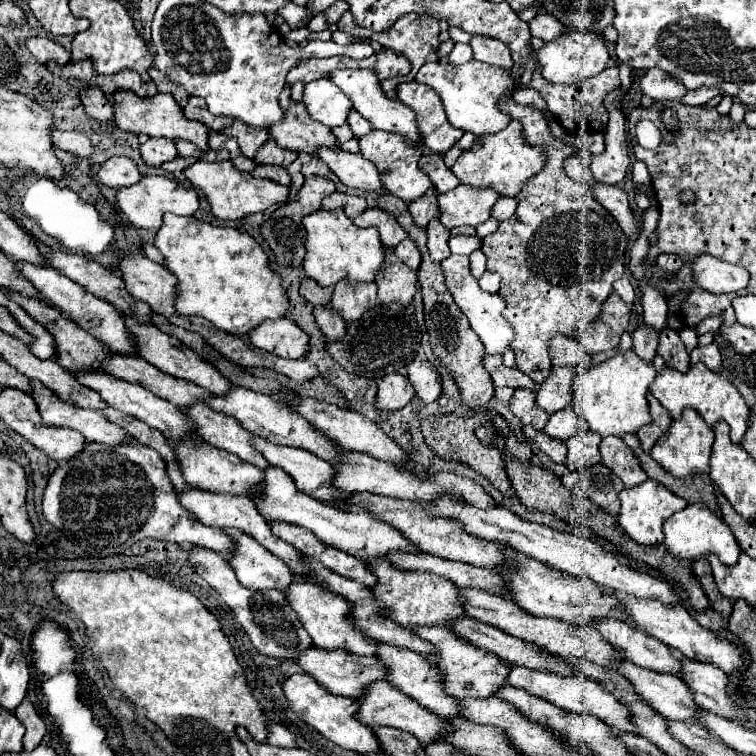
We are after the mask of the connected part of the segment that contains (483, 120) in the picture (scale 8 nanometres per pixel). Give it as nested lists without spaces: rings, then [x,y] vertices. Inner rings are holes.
[[[470,60],[462,66],[430,62],[418,70],[416,80],[420,84],[428,84],[430,88],[434,88],[438,92],[444,112],[448,116],[448,122],[456,128],[468,130],[476,136],[484,136],[484,134],[494,134],[494,132],[502,130],[512,120],[510,114],[504,114],[496,106],[500,102],[502,94],[510,94],[514,90],[512,76],[502,68],[488,66],[478,60]]]

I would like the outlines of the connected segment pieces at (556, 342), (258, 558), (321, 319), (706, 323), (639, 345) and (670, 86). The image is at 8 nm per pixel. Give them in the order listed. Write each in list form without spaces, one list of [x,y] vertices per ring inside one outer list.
[[[556,334],[554,340],[550,340],[550,360],[552,366],[578,366],[582,364],[584,368],[588,368],[590,356],[584,350],[584,346],[572,338],[572,336],[560,336]]]
[[[224,530],[224,532],[234,536],[236,550],[228,562],[232,564],[238,580],[246,588],[250,590],[276,588],[280,592],[288,590],[288,586],[294,582],[294,576],[282,560],[266,552],[266,548],[262,548],[256,540],[250,540],[250,536],[242,532],[234,530]]]
[[[324,304],[324,306],[316,306],[314,308],[314,316],[316,322],[320,326],[320,330],[324,332],[326,340],[342,340],[342,336],[346,334],[346,322],[344,318],[332,308],[332,304]]]
[[[708,316],[708,318],[704,318],[700,324],[698,324],[698,328],[696,328],[696,332],[698,334],[704,334],[704,332],[718,332],[718,328],[722,326],[724,322],[718,318],[718,316]]]
[[[642,324],[638,326],[634,332],[632,332],[632,348],[634,352],[642,358],[642,360],[648,360],[652,362],[652,358],[656,356],[656,348],[658,348],[658,332],[656,328],[648,326],[648,324]]]
[[[650,68],[642,80],[640,80],[640,90],[642,94],[648,94],[652,100],[680,100],[686,94],[686,86],[682,82],[674,80],[674,76],[668,76],[660,68]]]

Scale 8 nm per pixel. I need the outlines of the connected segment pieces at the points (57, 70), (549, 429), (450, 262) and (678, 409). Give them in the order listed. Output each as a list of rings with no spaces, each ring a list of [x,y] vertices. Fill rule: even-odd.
[[[50,60],[48,64],[48,70],[56,76],[64,76],[64,78],[78,78],[78,80],[84,80],[86,84],[92,82],[94,78],[94,68],[90,64],[90,60],[82,60],[82,62],[68,62],[66,66],[58,66],[54,60]]]
[[[566,406],[564,410],[558,410],[550,416],[544,432],[556,440],[568,440],[570,436],[574,436],[578,432],[578,420],[582,416],[578,416],[578,412],[574,412],[574,406]]]
[[[450,254],[442,262],[442,270],[444,270],[444,276],[446,276],[446,286],[448,286],[454,302],[458,304],[460,312],[470,320],[470,326],[478,334],[478,338],[482,340],[486,352],[502,354],[506,348],[510,348],[510,340],[514,338],[514,328],[510,328],[510,324],[502,316],[502,310],[506,308],[506,302],[502,300],[500,294],[490,294],[490,292],[480,290],[478,280],[470,274],[468,256]]]
[[[692,364],[688,372],[678,372],[674,368],[666,368],[656,376],[656,380],[650,384],[650,392],[662,402],[662,406],[668,410],[668,414],[676,420],[684,408],[694,408],[702,414],[708,426],[714,426],[716,420],[726,420],[730,424],[730,438],[740,444],[746,424],[748,424],[748,406],[744,398],[740,396],[738,388],[724,376],[722,370],[710,370],[704,364]]]

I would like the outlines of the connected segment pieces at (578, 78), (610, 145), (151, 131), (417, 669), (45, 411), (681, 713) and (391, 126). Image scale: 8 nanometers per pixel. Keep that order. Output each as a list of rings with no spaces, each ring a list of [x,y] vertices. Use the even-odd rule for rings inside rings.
[[[568,30],[554,38],[552,42],[546,42],[538,50],[538,62],[542,64],[542,76],[550,82],[558,84],[576,84],[586,80],[588,76],[596,76],[604,68],[610,66],[610,54],[606,48],[606,42],[600,34],[592,30]]]
[[[622,86],[606,94],[604,106],[610,114],[608,128],[604,134],[606,150],[598,156],[592,156],[592,174],[596,181],[615,185],[623,181],[630,166],[628,144],[626,144],[626,118],[622,114]]]
[[[116,90],[112,96],[112,106],[114,106],[114,124],[120,130],[132,132],[132,134],[148,134],[152,138],[168,138],[168,140],[176,140],[176,138],[184,138],[194,142],[202,152],[208,150],[208,128],[202,126],[200,122],[192,122],[186,120],[182,108],[176,104],[176,100],[170,94],[162,94],[158,92],[156,96],[150,98],[142,98],[136,96],[130,90]]]
[[[380,644],[378,658],[386,660],[386,664],[390,664],[390,678],[386,678],[386,680],[390,680],[398,688],[402,688],[402,692],[406,692],[406,696],[414,696],[414,700],[418,700],[418,704],[422,704],[424,708],[430,708],[430,712],[438,712],[438,716],[442,716],[446,720],[462,716],[462,708],[458,704],[458,698],[446,694],[444,676],[440,672],[440,668],[428,656],[422,656],[418,652],[410,652],[408,648]]]
[[[32,380],[32,384],[34,384],[32,398],[36,400],[42,422],[46,426],[72,428],[82,432],[88,442],[102,442],[108,446],[132,442],[132,436],[124,428],[112,424],[100,410],[92,412],[86,408],[78,408],[74,404],[66,404],[64,400],[54,396],[50,388],[38,384],[38,380]]]
[[[632,662],[606,668],[624,674],[634,684],[634,690],[664,718],[686,724],[700,724],[698,712],[702,710],[694,702],[692,692],[686,688],[684,680],[676,676],[662,676],[660,672],[650,672],[648,668],[640,668]]]
[[[360,68],[360,70],[334,70],[328,76],[354,104],[354,108],[376,128],[376,130],[386,130],[386,132],[394,132],[394,134],[402,134],[406,140],[410,140],[412,144],[422,144],[418,130],[416,130],[416,116],[410,108],[406,108],[404,104],[400,104],[400,100],[390,100],[384,96],[382,88],[380,88],[380,80],[376,76],[374,70],[368,68]]]

